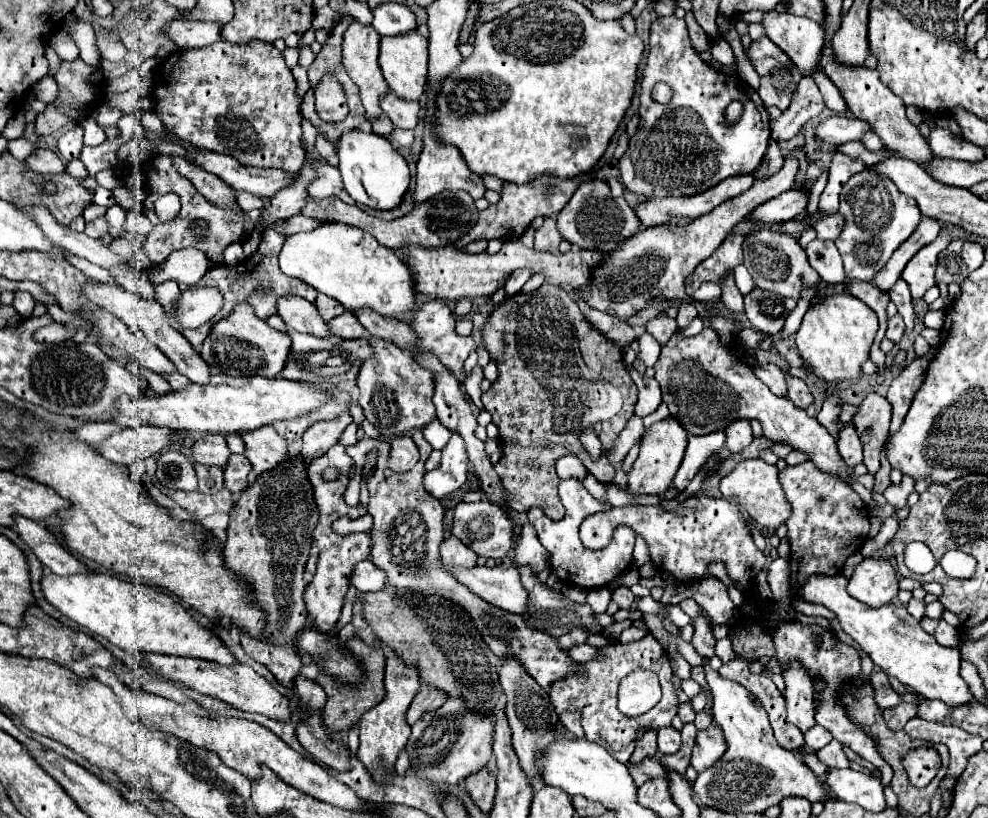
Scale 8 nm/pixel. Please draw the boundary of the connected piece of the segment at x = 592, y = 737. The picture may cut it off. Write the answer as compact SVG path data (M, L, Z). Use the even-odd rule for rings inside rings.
M650 633L634 643L610 643L610 645L600 647L598 657L594 657L592 661L580 663L580 669L582 669L582 673L574 673L574 675L566 677L564 681L554 681L550 685L550 701L558 715L564 711L578 711L582 715L582 727L584 727L586 739L592 743L598 743L604 749L608 749L610 753L614 753L614 757L618 761L626 763L630 759L630 755L632 755L630 749L634 749L634 743L642 737L642 733L646 733L648 729L662 729L672 723L672 717L676 715L676 709L678 709L678 699L676 699L674 687L670 683L672 667L670 667L666 649ZM638 669L654 671L660 677L662 701L656 705L656 709L648 711L642 717L626 717L616 707L618 685L626 673L632 673Z

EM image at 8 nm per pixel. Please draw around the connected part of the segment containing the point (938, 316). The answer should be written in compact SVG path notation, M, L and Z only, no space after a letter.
M928 311L926 317L924 317L924 323L930 329L942 331L942 327L944 327L944 311Z

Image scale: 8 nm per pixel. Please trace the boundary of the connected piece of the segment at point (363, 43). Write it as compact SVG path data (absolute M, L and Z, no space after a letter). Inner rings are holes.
M354 21L354 25L350 25L344 33L344 43L342 43L342 63L350 75L350 79L358 85L360 89L360 97L362 97L362 105L366 109L366 119L372 123L382 115L380 109L380 97L384 97L386 93L390 93L390 87L386 85L386 79L382 77L380 65L378 65L378 45L380 45L380 35L372 29L366 27L358 21Z

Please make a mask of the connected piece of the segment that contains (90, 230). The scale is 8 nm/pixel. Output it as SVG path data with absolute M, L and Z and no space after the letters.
M102 215L102 217L98 217L98 219L90 221L90 223L86 223L84 233L90 235L90 237L96 237L96 239L106 237L106 235L108 235L108 223L106 223L106 217Z

